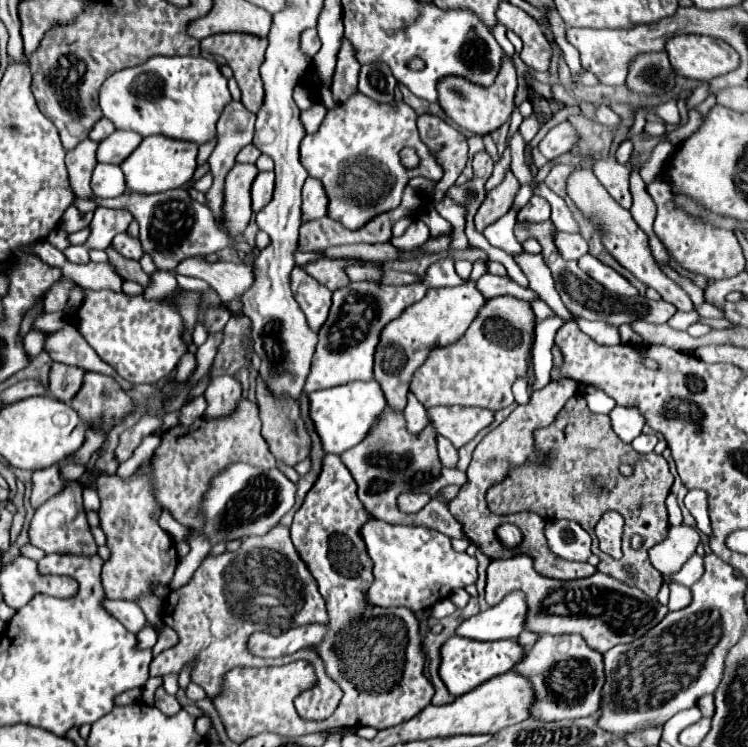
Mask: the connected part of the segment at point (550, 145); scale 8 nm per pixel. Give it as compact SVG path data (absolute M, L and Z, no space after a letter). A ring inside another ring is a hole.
M565 120L547 132L547 136L539 142L539 150L547 160L553 160L573 150L577 140L579 140L579 132L571 126L569 120Z

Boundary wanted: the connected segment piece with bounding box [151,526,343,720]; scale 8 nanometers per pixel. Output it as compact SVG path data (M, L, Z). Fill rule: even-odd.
M277 526L267 536L261 536L261 538L247 538L245 540L245 558L239 552L227 552L227 554L221 554L217 558L205 558L203 564L195 570L193 578L183 588L175 590L167 596L167 602L163 604L161 620L179 634L179 644L153 658L151 676L165 676L169 672L181 672L185 662L195 658L197 664L191 672L191 680L197 682L199 686L203 686L203 690L207 692L209 698L215 698L215 696L219 696L219 692L223 688L223 676L225 676L225 670L229 670L229 668L237 668L237 666L279 666L279 664L289 664L289 662L295 662L295 660L303 658L303 660L307 660L315 666L317 686L311 688L309 692L307 690L302 692L294 700L295 708L301 718L305 720L323 720L323 718L327 718L337 708L337 704L343 696L339 684L335 684L327 676L327 672L323 668L323 660L319 660L319 654L311 646L301 648L299 652L295 652L291 656L285 656L285 658L277 658L277 660L255 658L247 652L247 638L255 630L273 632L275 628L285 630L285 628L291 628L291 626L327 624L325 602L323 602L321 594L317 592L317 584L315 584L311 572L307 570L305 562L295 552L293 542L289 538L289 528L285 528L285 526Z

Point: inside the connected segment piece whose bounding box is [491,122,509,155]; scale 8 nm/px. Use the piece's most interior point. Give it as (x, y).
(499, 136)

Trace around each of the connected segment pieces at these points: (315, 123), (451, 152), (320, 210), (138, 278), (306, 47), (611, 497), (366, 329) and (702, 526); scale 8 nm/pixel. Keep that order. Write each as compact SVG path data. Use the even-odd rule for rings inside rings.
M313 102L313 106L311 106L310 110L307 110L307 114L300 114L300 119L304 125L306 134L314 134L319 130L319 124L321 124L325 112L327 112L327 110L325 110L323 104Z
M421 114L417 118L417 128L421 140L431 148L437 162L445 170L443 178L435 184L433 192L429 194L429 200L437 204L443 200L447 188L455 184L455 180L467 164L467 138L453 126L449 126L445 120L431 114Z
M307 178L305 184L303 184L301 212L303 212L303 224L321 218L327 212L327 196L325 196L325 190L323 190L321 182L315 180L315 178Z
M107 246L105 252L107 252L107 256L109 256L109 262L115 266L115 270L117 270L125 280L135 280L135 282L139 282L139 284L143 284L143 286L149 284L149 276L141 270L139 262L127 260L125 256L119 256L119 254L113 250L113 246Z
M309 28L301 34L301 50L307 54L307 56L315 56L321 48L321 42L319 42L319 36L317 36L317 30L315 28Z
M575 394L567 400L551 426L535 430L535 444L547 456L545 468L541 468L541 464L521 464L511 468L499 484L493 484L487 490L489 510L493 514L515 514L527 510L539 514L543 520L565 518L579 522L593 538L593 554L601 558L597 570L635 584L649 598L655 598L663 584L663 576L659 570L653 568L647 556L647 548L659 544L659 540L663 540L669 532L665 498L673 486L673 474L669 472L669 464L665 462L665 458L655 452L639 454L633 450L631 444L621 442L611 428L609 416L593 414L581 394ZM577 462L581 462L583 468L579 466L579 476L575 478L573 474ZM623 462L633 466L633 476L625 478L619 474L617 466ZM607 510L615 510L625 518L621 560L613 560L609 554L603 554L595 536L595 524ZM633 534L641 534L645 538L643 550L631 548ZM625 566L631 566L635 570L633 578L625 572Z
M441 258L428 268L423 282L411 286L383 286L375 282L351 282L345 288L333 292L333 306L327 322L319 330L319 344L313 356L311 374L305 384L305 392L341 386L353 380L371 380L373 378L373 358L379 344L379 334L387 322L401 316L401 312L421 300L429 288L453 287L469 280L477 281L487 272L488 258L474 262L473 270L467 280L461 279L455 272L453 258Z
M689 490L689 494L685 496L685 504L691 510L691 514L695 516L697 528L705 534L711 536L711 528L709 528L709 514L707 514L707 492L703 490Z

